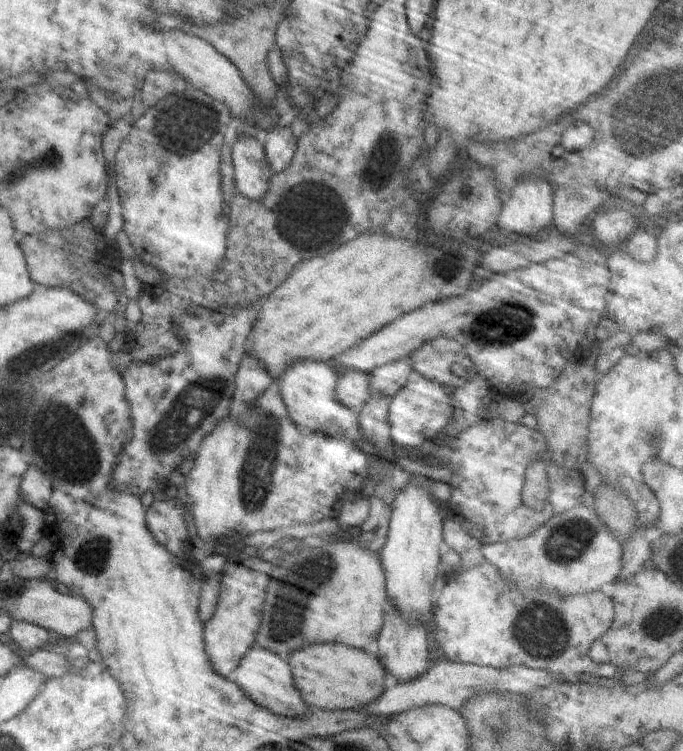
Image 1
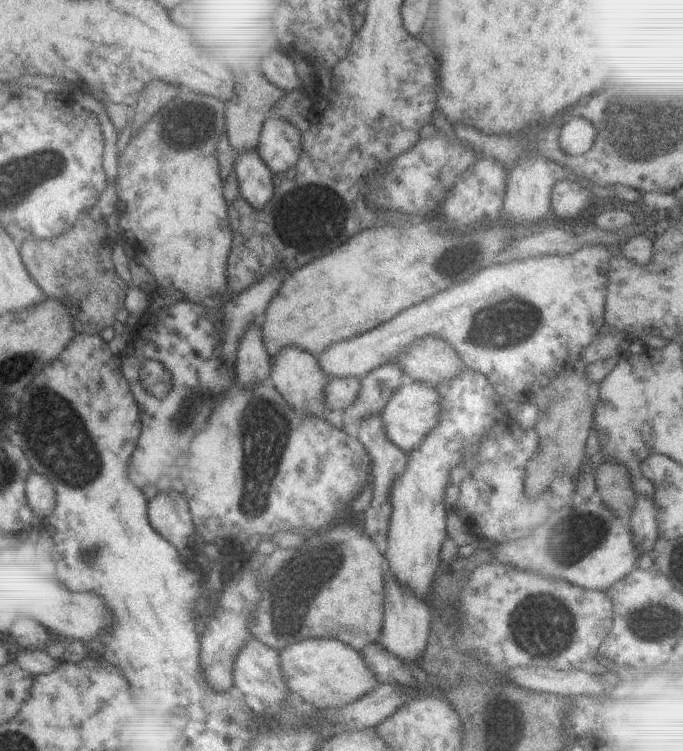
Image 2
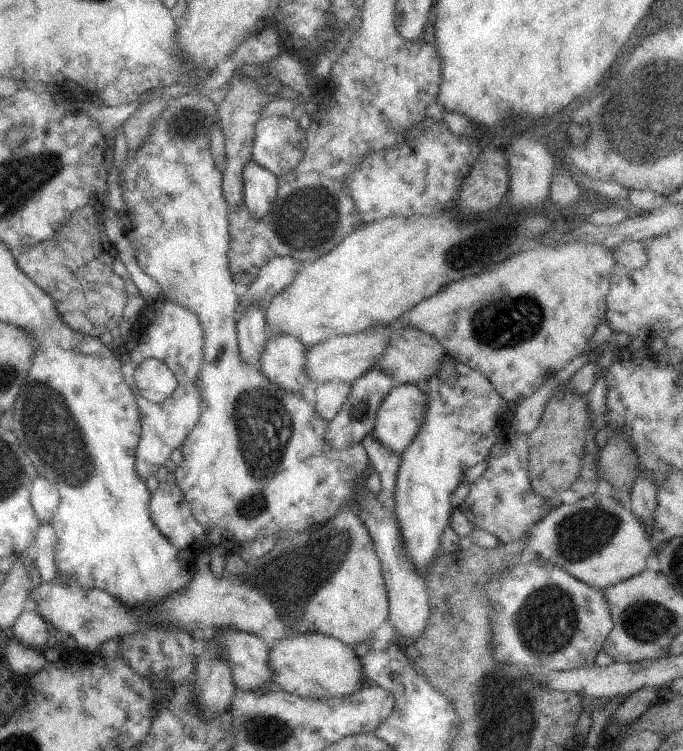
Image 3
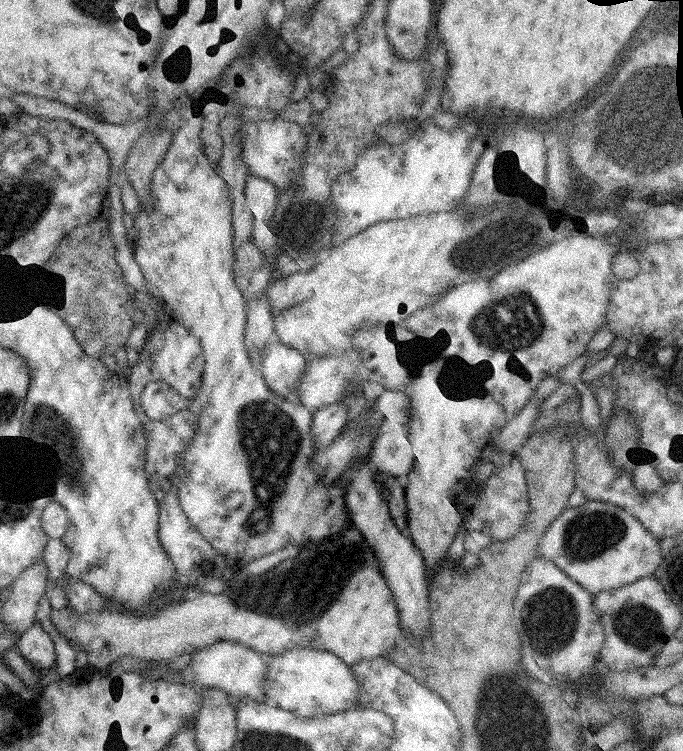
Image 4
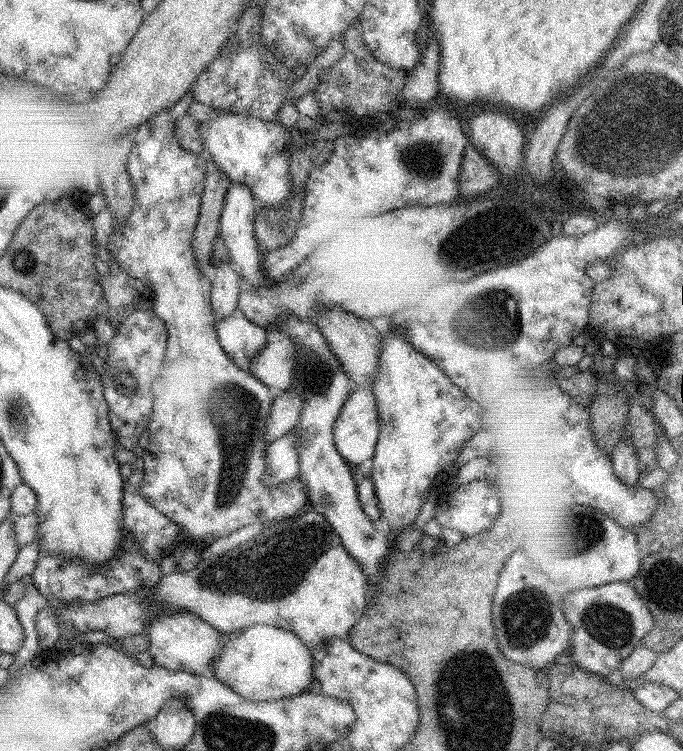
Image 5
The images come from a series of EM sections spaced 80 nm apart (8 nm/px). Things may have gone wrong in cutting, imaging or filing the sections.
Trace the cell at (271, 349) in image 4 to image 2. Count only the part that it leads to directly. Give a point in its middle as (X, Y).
(294, 373)

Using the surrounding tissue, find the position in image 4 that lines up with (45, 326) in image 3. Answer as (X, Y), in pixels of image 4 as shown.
(53, 345)

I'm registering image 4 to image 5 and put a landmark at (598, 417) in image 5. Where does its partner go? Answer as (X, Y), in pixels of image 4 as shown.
(621, 414)

